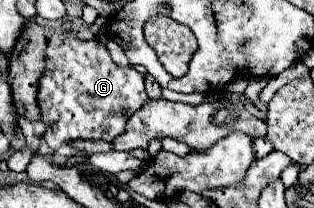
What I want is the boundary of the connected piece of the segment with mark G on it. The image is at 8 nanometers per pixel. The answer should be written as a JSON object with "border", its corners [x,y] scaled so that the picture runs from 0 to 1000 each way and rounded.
{"border":[[[175,149],[156,178],[150,216],[150,322],[124,389],[124,447],[118,486],[131,514],[131,572],[169,591],[162,620],[143,630],[150,697],[175,726],[201,678],[220,668],[328,668],[360,678],[373,649],[398,630],[398,591],[424,553],[424,534],[443,534],[462,486],[475,476],[462,447],[462,370],[430,322],[379,322],[354,293],[347,245],[303,188],[258,197],[239,159],[194,159]]]}

